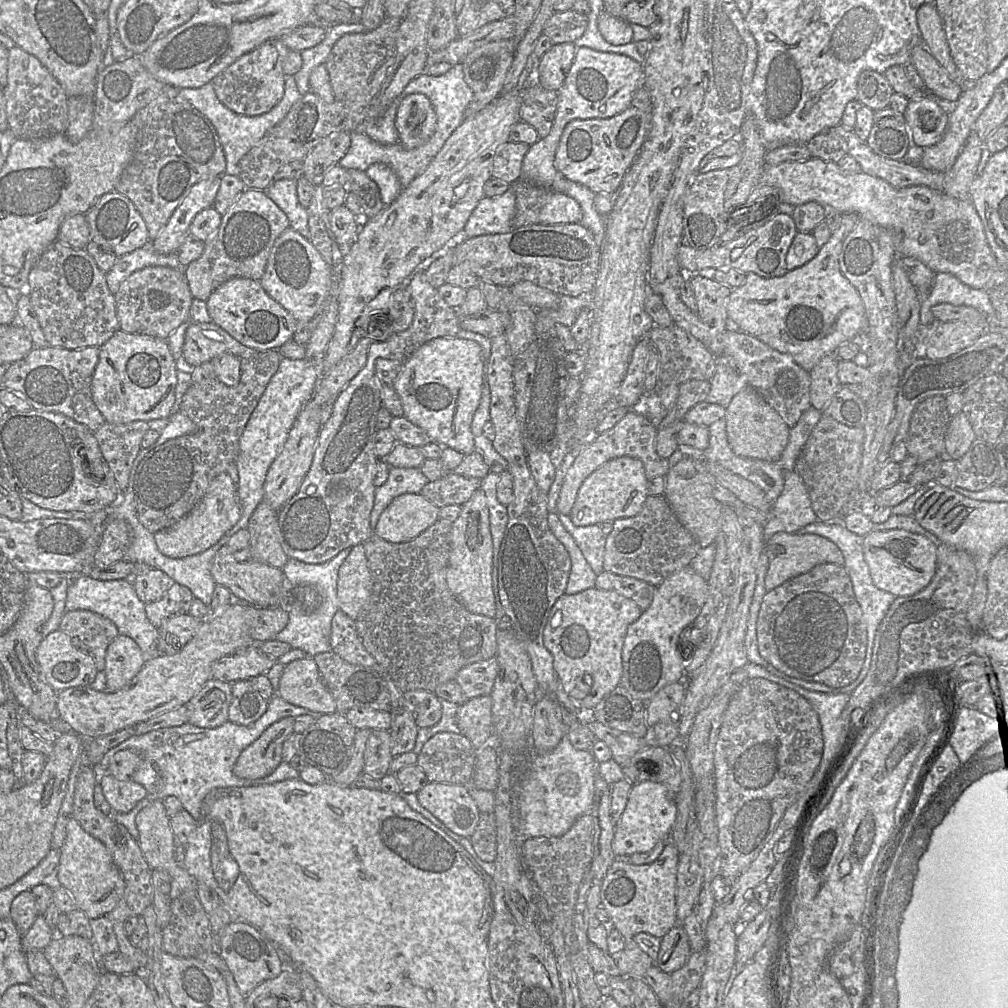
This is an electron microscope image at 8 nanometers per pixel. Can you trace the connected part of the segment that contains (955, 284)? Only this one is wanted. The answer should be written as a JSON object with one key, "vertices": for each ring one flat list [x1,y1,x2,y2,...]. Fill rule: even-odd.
{"vertices":[[936,273,931,293,922,300,921,327,928,326,933,322,932,307,940,303,970,306,988,317,993,317,995,314,989,292,974,289,949,273]]}

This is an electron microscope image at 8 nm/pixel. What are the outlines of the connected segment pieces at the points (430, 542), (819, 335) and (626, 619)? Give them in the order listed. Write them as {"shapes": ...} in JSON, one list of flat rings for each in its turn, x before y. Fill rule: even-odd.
{"shapes":[[[438,518,408,542,389,542,373,532,363,543,372,578,372,591,356,619,357,633,364,648,403,693,417,689,434,692,437,686,455,681,463,667,496,657,498,621,467,610,447,586,452,523]],[[842,214,838,229,831,233,829,240,819,248,817,255,803,266,789,270,781,277,764,278,753,272,746,273,745,283,732,288,727,301,726,309,730,324,772,348,789,354,807,372,810,372,823,356,836,352,840,345,852,341,857,334,865,332,867,317,863,301,857,289,842,274,839,265,842,244,858,219,856,214]],[[596,587,576,594,561,595,550,610,544,628,545,647,553,656,553,666,564,691,583,715,591,715,596,705,621,683,622,649,627,628,643,610,632,599],[560,613,562,622,553,628,551,619]]]}

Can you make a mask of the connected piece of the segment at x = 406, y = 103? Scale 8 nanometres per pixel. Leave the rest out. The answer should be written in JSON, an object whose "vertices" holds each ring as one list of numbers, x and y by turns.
{"vertices":[[424,94,407,95,402,99,396,113,398,142,406,149,423,145,433,135,436,121,435,110]]}

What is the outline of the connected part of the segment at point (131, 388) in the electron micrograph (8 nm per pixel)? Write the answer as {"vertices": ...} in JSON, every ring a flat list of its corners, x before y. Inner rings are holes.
{"vertices":[[121,329,100,347,91,395,105,422,127,424,169,418,174,413,177,370,166,340]]}

